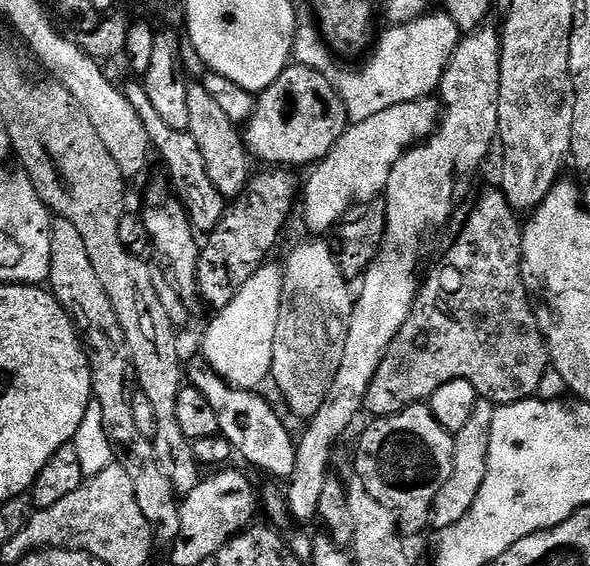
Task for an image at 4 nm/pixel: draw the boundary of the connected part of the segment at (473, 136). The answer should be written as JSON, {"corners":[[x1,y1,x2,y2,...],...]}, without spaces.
{"corners":[[481,27,467,34,457,45,448,69,442,75,438,90,438,101,442,106,440,123,431,137,407,148,404,154,394,163,390,171,390,179,382,194,386,203,386,235,380,247,380,253,374,263,364,272,359,282,360,293,355,294,352,314,348,316,348,334,346,335,346,351,342,351,342,367,338,367,338,375,334,375,334,387,330,387,330,395,316,412,316,416,307,422,308,430,298,437,296,447,296,463,290,480,286,485,288,512,291,520,313,521,318,517,318,499,322,499,322,487,330,480,328,463,332,457,332,448,336,440,352,425,352,420,364,409,364,400,370,391,370,383,378,371,384,358,384,352,390,347,394,335,402,331,402,323,412,310,422,284,421,278,416,278,416,268,420,265,420,240,431,229,444,225,452,217,456,209,456,200,460,197,460,180,468,177,488,157,492,145,498,141,498,91,500,90,500,34,494,28]]}

